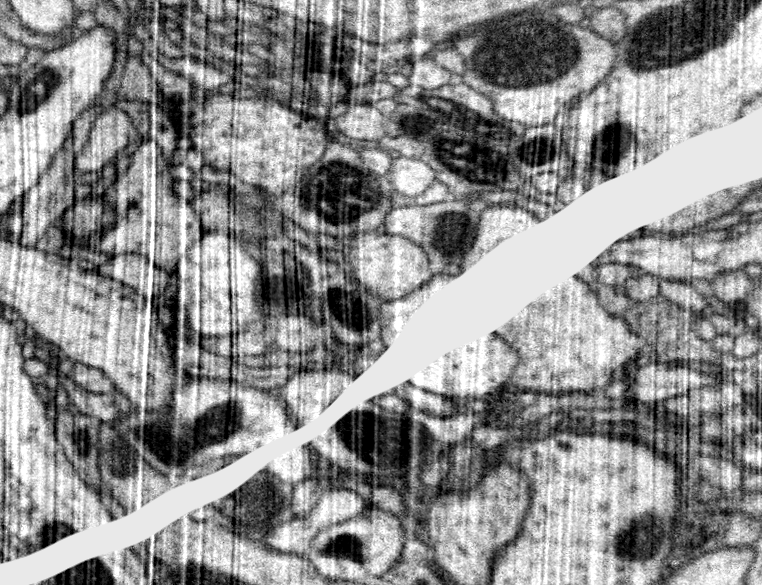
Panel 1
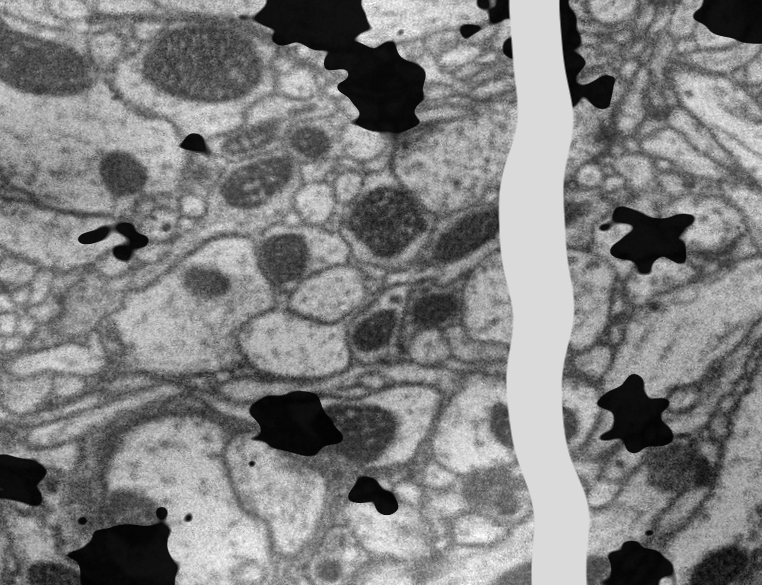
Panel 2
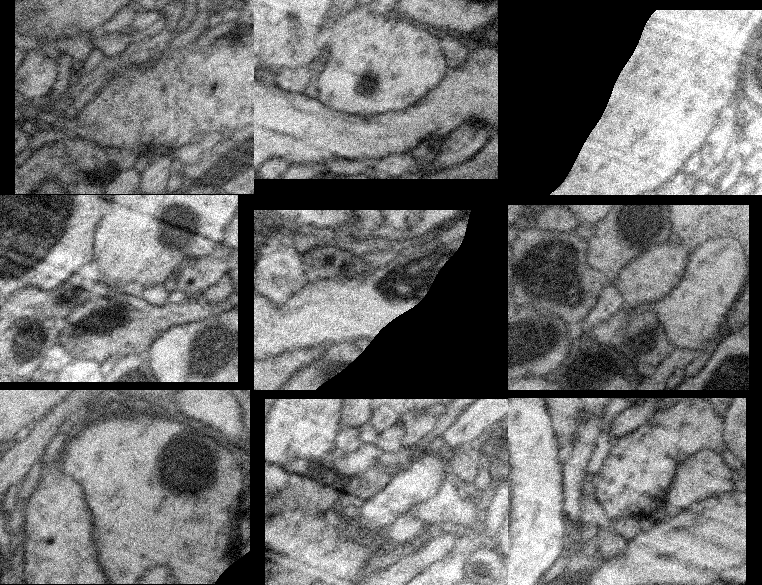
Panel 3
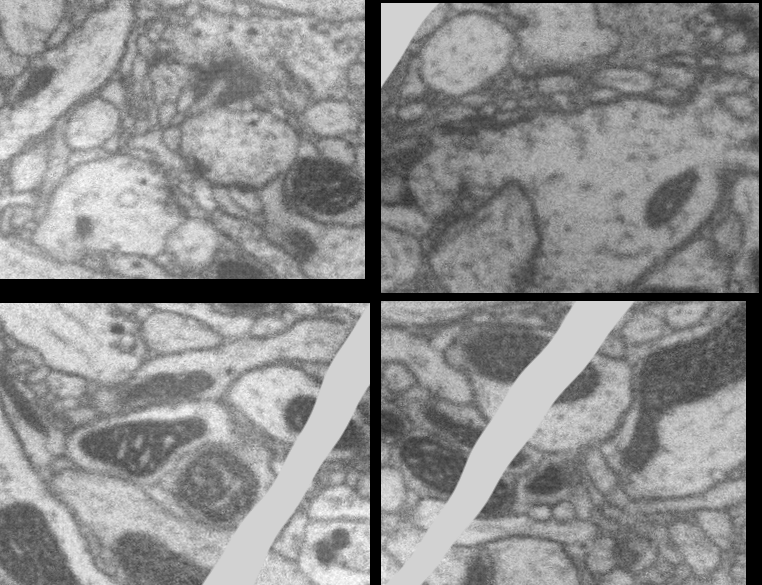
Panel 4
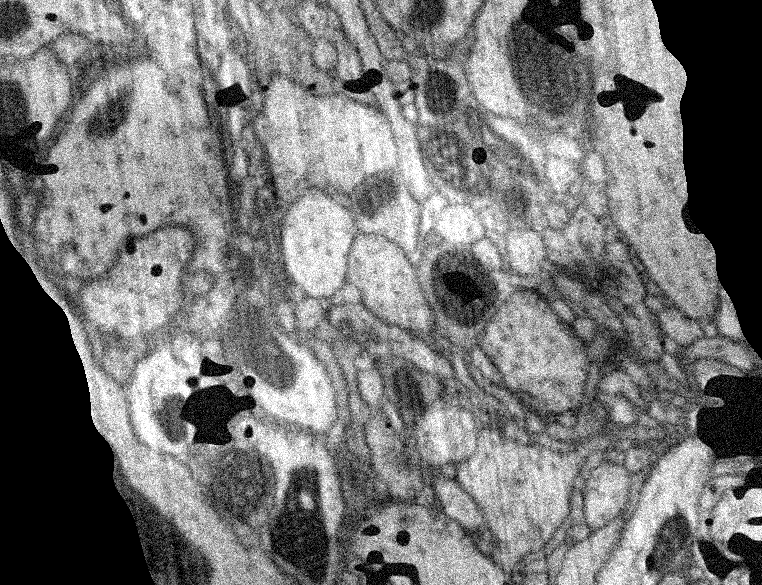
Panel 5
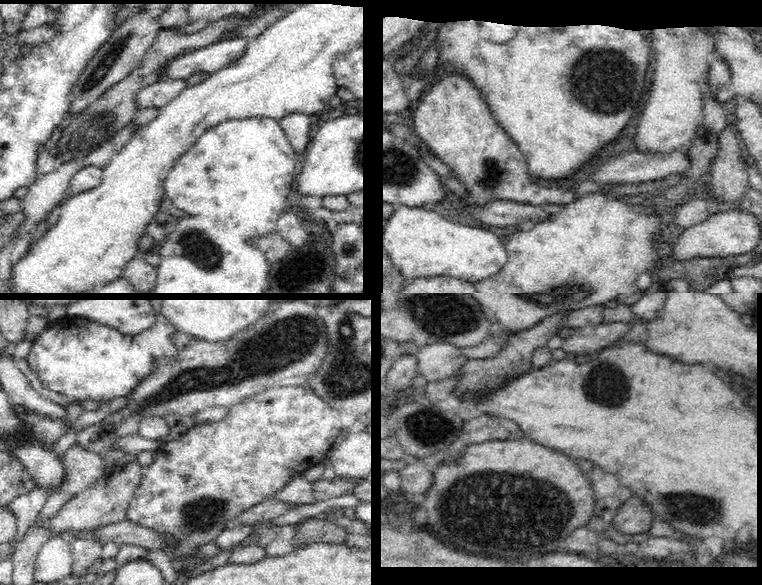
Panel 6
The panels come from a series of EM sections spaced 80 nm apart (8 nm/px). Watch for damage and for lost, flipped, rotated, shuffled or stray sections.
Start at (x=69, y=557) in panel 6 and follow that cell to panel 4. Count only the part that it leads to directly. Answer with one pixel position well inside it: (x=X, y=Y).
(x=27, y=5)

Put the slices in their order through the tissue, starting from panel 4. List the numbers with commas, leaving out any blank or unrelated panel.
4, 5, 1, 2, 3, 6

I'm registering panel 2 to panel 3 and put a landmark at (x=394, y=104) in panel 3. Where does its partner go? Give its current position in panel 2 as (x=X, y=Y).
(x=507, y=454)

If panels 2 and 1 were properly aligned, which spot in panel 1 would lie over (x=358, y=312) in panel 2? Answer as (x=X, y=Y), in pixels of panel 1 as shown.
(x=370, y=291)

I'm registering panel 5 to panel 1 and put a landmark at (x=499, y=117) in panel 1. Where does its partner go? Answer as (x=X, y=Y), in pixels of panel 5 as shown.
(x=494, y=119)

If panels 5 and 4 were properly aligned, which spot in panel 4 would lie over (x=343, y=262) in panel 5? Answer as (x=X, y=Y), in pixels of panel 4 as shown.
(x=437, y=39)

